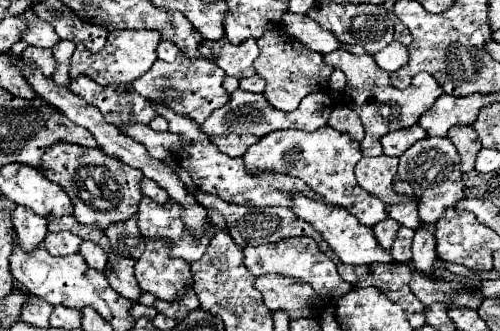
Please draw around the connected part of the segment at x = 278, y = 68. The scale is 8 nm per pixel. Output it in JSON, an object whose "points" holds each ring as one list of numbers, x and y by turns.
{"points":[[282,29,266,31,266,35,258,39,258,47,260,47,260,55,254,61,254,69,260,77,266,79,264,97,276,109,294,111,306,95,327,90,330,73,334,69,324,63,324,57,320,53,306,49,300,41,288,37]]}

